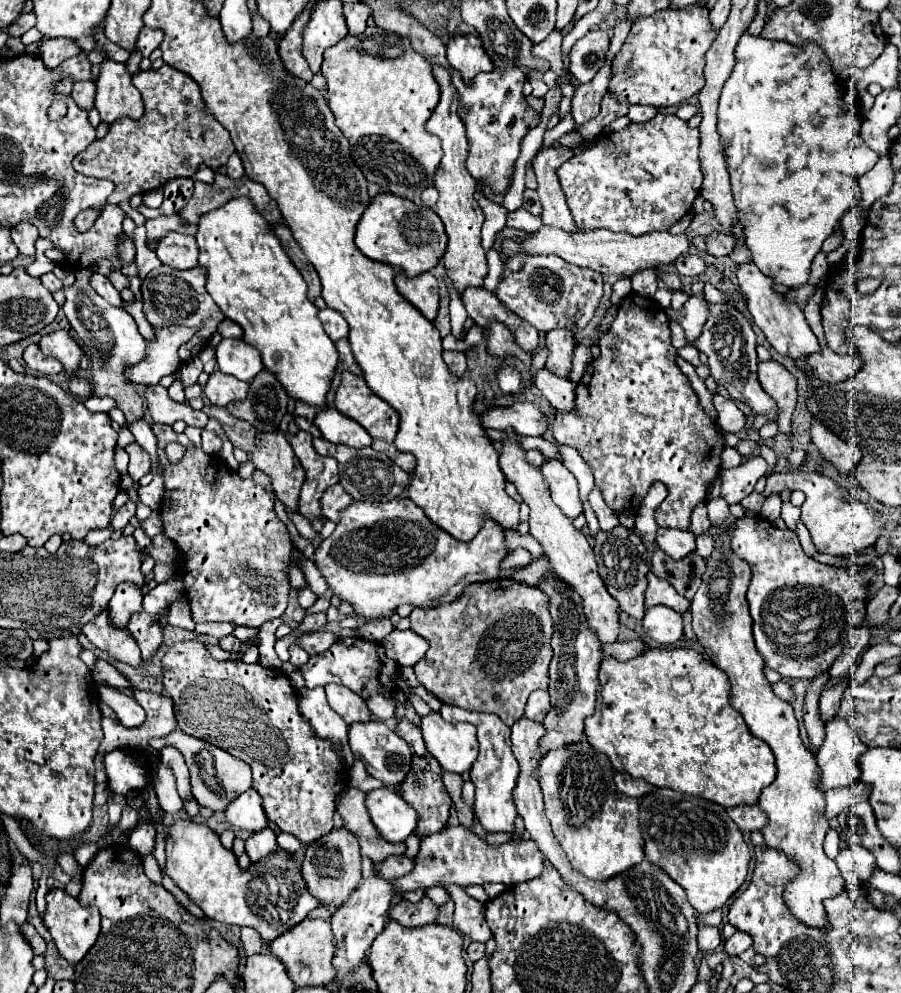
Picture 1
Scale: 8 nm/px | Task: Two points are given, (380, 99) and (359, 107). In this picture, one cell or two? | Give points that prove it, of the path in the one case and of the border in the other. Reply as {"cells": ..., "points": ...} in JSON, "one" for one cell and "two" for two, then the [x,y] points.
{"cells":"one","points":[[369,101]]}

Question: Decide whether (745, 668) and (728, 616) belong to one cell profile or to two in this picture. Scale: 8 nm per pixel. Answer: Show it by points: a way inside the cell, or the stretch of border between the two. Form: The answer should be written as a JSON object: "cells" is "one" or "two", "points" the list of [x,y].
{"cells":"one","points":[[736,642]]}

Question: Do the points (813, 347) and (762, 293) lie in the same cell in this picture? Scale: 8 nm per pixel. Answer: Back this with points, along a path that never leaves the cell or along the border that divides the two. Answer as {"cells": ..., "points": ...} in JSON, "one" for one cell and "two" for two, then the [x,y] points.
{"cells":"one","points":[[784,321]]}

